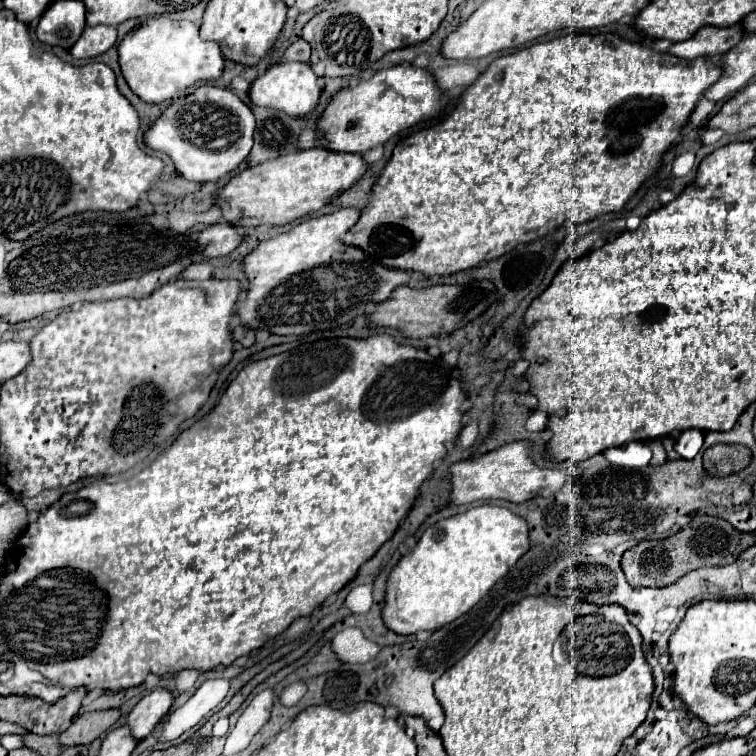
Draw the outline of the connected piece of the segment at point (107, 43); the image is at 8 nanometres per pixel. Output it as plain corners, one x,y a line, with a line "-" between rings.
86,26
82,36
70,48
74,58
92,58
104,54
116,42
116,28
114,26

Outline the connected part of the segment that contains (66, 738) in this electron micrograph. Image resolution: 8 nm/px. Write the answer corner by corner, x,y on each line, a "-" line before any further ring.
100,710
100,712
86,712
76,718
68,730
60,732
58,740
62,746
78,746
90,744
102,732
106,732
116,720
120,718
118,710

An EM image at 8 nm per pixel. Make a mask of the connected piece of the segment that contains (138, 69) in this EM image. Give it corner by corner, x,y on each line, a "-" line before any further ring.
166,14
150,18
136,26
118,44
118,62
130,90
144,102
172,102
194,90
198,82
222,76
224,56
216,42
206,42
198,34
198,26
188,20
172,20

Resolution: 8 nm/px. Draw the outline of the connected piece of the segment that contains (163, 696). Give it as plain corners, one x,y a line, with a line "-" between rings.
152,690
146,694
130,714
124,716
124,724
130,728
134,740
146,738
156,724
168,714
172,706
172,694
168,690

